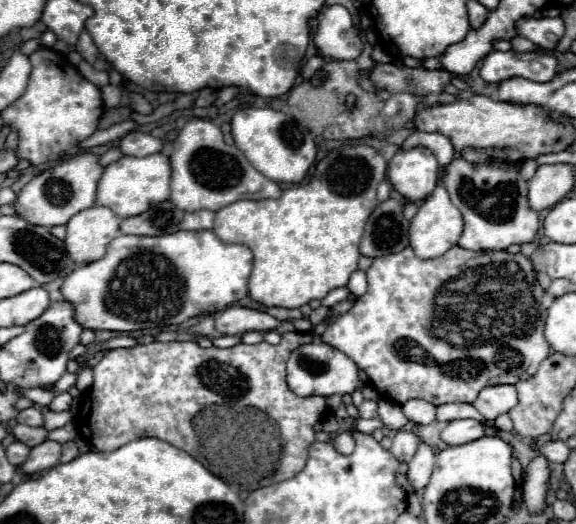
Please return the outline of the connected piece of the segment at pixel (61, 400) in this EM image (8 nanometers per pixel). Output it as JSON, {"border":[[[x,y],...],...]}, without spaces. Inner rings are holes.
{"border":[[[60,393],[60,395],[54,397],[54,401],[50,403],[50,409],[52,409],[52,411],[68,411],[68,409],[70,409],[70,403],[72,403],[70,393]]]}

